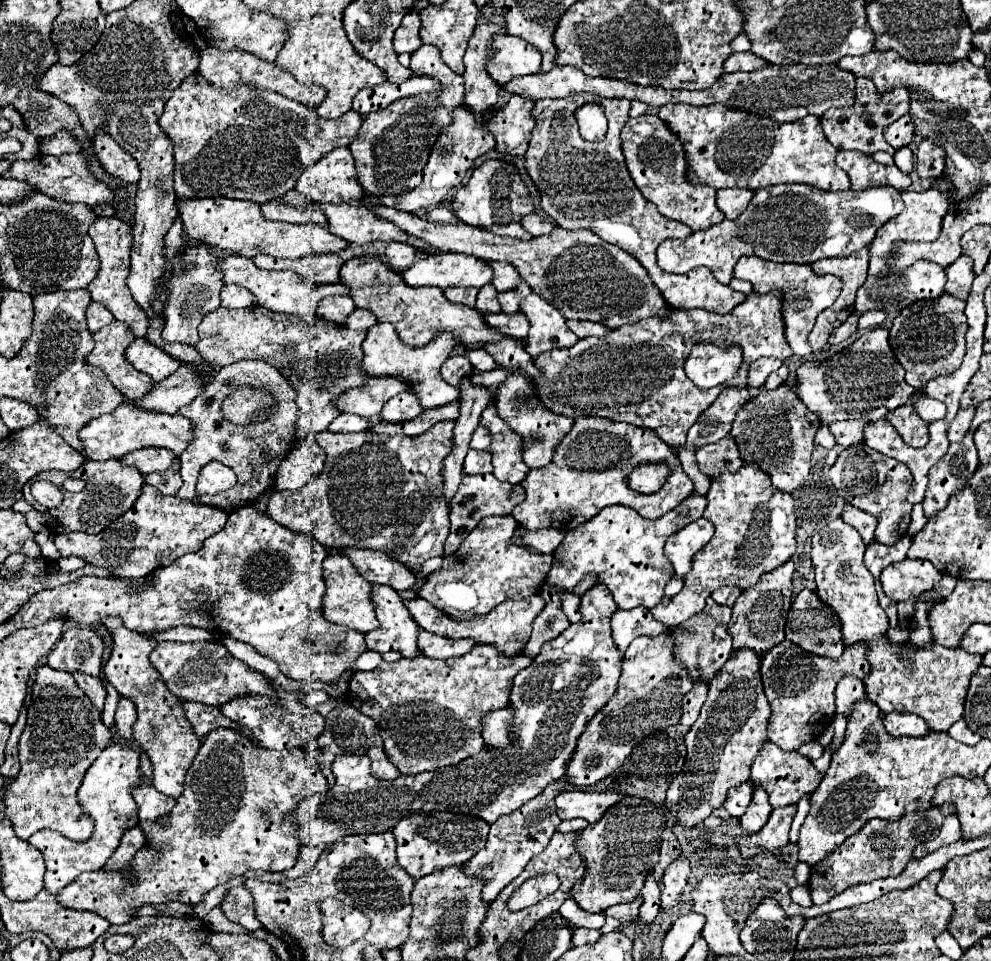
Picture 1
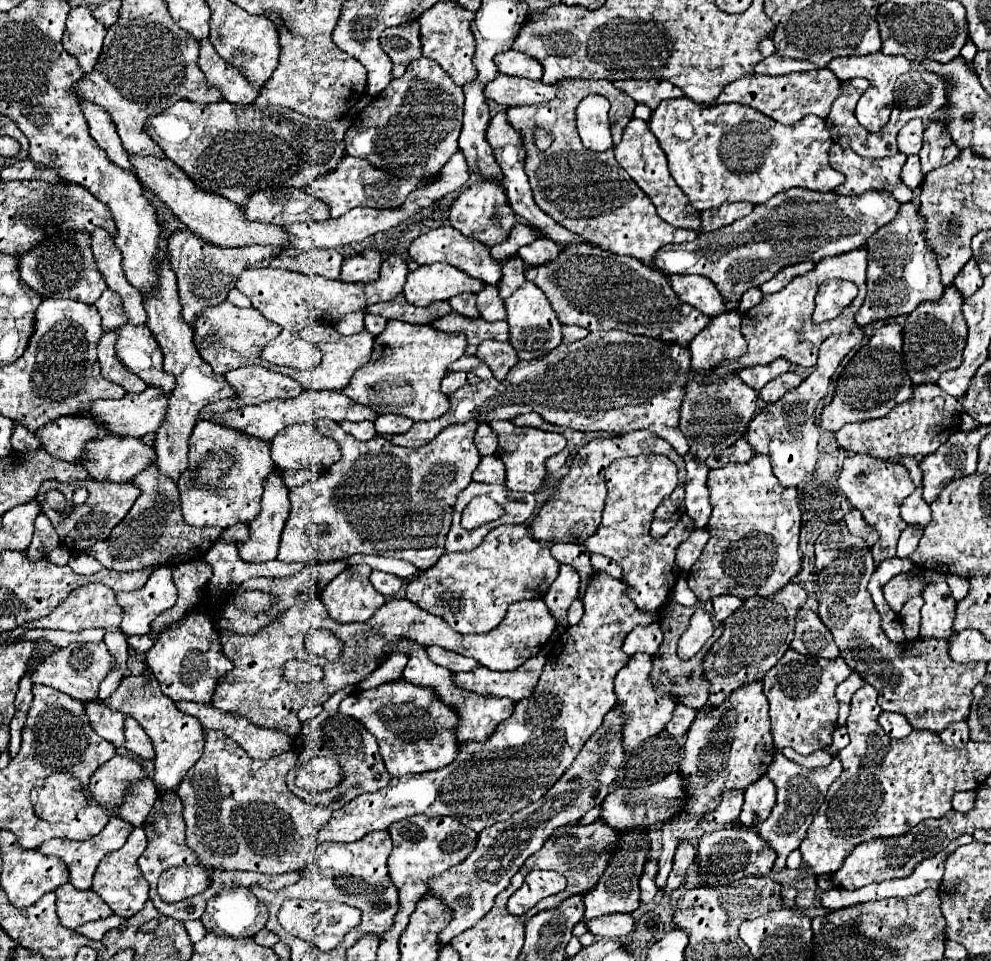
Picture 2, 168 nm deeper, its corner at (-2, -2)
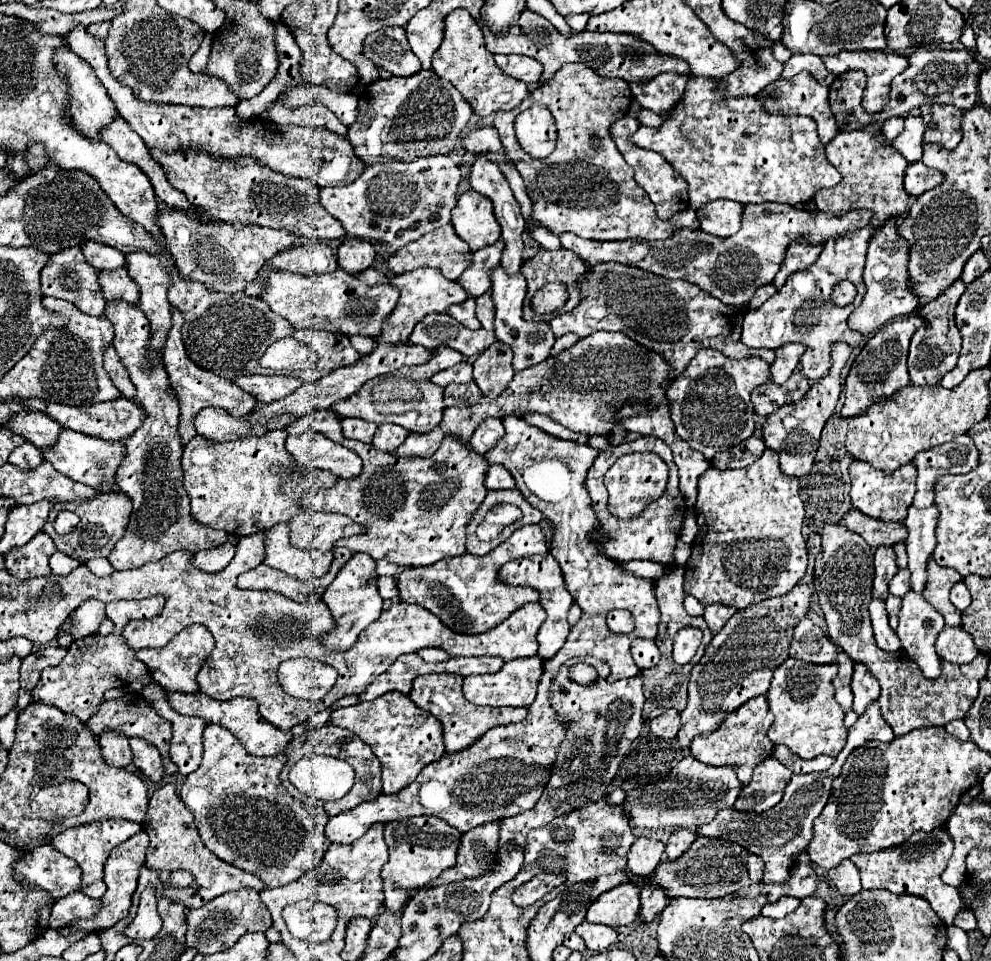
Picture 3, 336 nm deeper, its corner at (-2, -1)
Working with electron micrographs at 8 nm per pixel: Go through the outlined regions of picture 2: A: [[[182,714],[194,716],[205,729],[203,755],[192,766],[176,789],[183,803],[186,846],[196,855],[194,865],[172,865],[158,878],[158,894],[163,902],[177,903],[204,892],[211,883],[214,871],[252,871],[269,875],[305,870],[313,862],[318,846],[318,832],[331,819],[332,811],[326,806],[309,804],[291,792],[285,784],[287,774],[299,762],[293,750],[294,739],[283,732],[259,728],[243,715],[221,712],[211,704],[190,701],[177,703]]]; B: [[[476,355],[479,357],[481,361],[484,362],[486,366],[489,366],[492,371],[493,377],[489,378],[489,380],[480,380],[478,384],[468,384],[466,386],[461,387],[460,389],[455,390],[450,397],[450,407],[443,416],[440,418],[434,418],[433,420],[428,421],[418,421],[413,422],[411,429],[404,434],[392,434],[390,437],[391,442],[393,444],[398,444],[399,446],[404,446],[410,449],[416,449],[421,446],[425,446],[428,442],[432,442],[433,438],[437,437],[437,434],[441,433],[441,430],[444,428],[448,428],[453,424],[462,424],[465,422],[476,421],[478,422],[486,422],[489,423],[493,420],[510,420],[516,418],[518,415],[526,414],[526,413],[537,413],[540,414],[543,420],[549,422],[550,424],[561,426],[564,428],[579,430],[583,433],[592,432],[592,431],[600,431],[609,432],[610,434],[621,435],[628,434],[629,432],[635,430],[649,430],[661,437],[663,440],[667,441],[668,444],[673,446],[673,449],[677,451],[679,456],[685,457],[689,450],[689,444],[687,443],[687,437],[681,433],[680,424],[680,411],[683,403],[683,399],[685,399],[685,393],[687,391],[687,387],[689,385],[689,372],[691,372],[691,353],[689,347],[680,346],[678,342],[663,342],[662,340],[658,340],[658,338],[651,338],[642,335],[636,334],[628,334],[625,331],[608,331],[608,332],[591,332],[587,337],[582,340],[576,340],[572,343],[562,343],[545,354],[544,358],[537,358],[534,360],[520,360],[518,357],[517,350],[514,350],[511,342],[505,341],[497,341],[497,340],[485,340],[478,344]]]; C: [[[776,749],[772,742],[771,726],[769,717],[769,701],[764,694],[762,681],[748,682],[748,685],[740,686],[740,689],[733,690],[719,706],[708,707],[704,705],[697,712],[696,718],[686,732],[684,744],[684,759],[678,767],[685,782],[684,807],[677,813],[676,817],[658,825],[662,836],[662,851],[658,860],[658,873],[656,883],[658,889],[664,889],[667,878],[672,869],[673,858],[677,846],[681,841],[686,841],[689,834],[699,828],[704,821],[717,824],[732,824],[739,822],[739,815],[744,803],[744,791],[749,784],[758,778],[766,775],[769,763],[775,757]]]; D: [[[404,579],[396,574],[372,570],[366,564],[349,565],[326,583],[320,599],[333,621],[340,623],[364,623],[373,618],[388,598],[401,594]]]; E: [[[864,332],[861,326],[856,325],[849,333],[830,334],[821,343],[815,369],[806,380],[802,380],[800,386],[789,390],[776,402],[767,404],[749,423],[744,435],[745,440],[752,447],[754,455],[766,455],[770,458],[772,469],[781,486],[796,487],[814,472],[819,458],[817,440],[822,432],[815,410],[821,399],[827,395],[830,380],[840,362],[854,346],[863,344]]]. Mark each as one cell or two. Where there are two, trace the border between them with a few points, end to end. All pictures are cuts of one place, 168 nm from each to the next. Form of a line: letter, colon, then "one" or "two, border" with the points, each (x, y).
A: two, border (206, 731), (222, 731), (252, 757), (258, 759), (292, 749)
B: two, border (520, 360), (506, 373), (501, 381), (493, 377)
C: two, border (743, 791), (741, 789), (727, 790), (720, 797), (717, 805), (703, 816), (704, 820)
D: two, border (372, 570), (369, 574), (370, 583), (388, 597)
E: one

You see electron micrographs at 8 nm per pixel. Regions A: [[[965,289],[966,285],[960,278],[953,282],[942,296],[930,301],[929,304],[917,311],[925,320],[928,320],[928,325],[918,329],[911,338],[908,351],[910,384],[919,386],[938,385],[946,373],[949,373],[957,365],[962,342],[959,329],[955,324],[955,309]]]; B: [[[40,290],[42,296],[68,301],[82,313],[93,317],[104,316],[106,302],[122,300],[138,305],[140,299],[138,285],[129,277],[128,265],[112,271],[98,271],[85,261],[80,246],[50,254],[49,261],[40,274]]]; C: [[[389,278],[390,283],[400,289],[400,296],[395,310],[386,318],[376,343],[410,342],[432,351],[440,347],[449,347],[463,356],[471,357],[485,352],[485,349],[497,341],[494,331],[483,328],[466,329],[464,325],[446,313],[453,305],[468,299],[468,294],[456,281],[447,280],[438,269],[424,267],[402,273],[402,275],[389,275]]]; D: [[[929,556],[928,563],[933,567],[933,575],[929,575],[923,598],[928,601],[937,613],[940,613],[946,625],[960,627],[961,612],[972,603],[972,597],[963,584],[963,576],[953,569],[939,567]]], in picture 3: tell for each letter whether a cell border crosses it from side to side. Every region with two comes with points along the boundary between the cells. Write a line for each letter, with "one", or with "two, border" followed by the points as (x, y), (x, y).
A: one
B: two, border (98, 271), (98, 283), (106, 301)
C: two, border (445, 312), (427, 314), (412, 329), (408, 336), (408, 341)
D: two, border (962, 582), (957, 582), (949, 590), (950, 601), (962, 611)

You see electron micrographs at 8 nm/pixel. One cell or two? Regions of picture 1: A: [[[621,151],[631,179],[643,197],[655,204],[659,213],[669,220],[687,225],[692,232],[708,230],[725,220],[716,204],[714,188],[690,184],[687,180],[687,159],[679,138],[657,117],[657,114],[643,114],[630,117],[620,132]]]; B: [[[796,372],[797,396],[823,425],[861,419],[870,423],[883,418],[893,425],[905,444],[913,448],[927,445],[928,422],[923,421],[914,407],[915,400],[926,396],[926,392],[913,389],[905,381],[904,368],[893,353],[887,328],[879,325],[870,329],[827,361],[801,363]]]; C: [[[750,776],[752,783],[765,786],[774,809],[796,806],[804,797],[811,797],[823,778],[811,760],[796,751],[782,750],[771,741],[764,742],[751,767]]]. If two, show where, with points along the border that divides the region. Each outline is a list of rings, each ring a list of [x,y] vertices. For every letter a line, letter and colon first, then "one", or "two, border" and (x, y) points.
A: one
B: two, border (916, 390), (904, 403), (889, 411), (884, 416), (885, 418)
C: one

